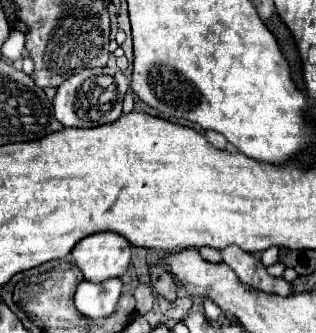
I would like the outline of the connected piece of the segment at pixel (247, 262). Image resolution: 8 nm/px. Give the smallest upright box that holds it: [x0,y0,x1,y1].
[222,246,294,296]

